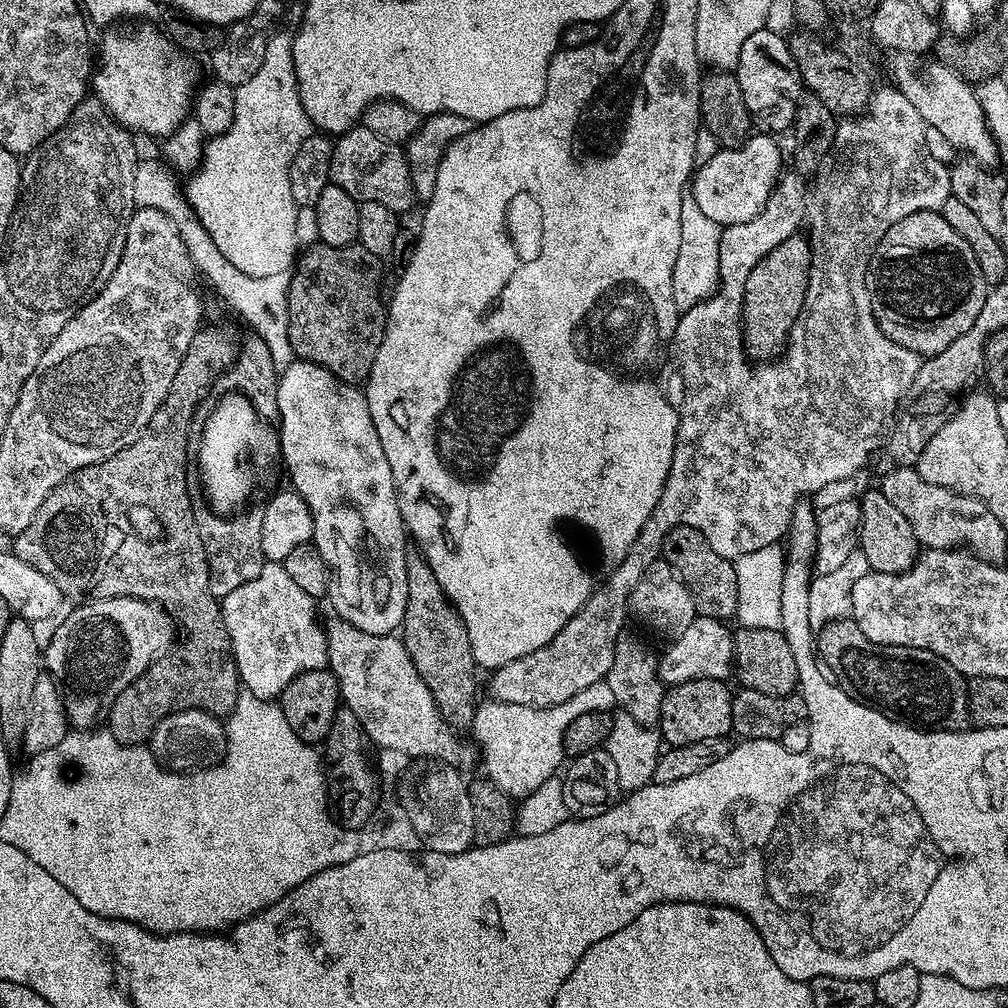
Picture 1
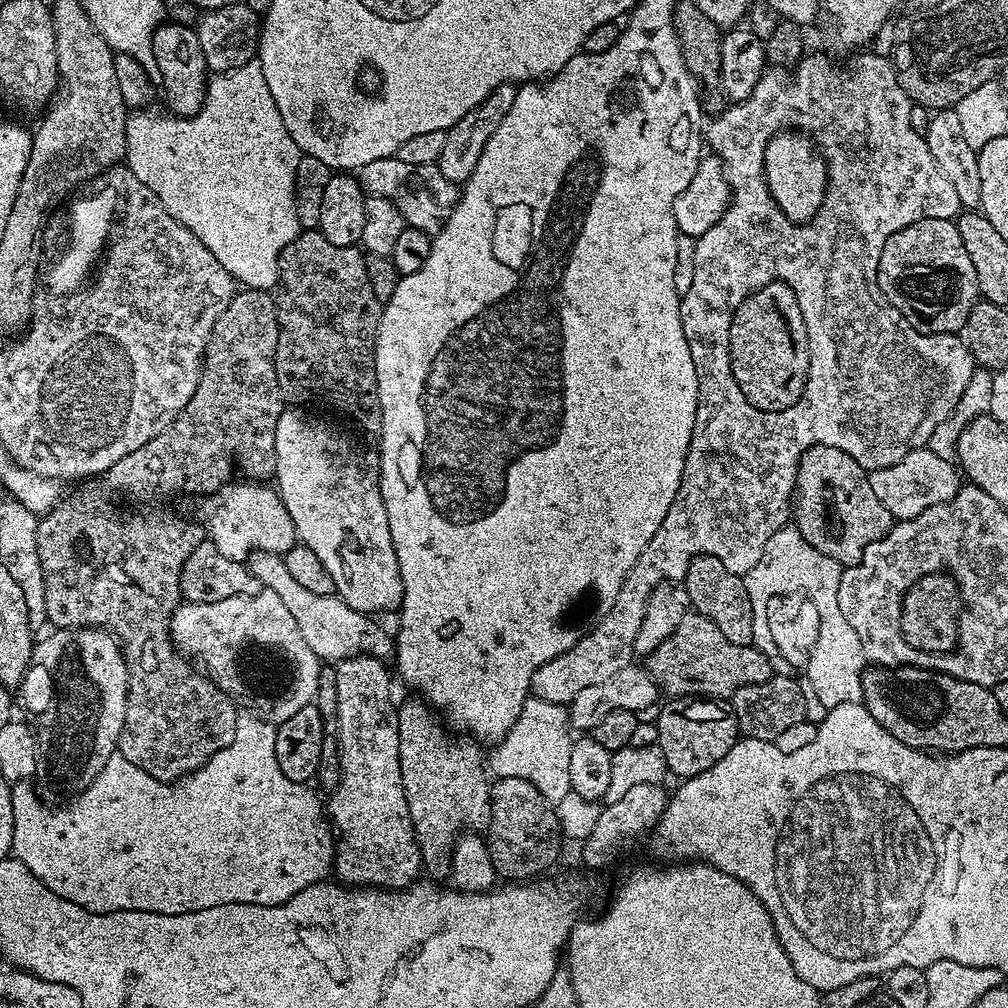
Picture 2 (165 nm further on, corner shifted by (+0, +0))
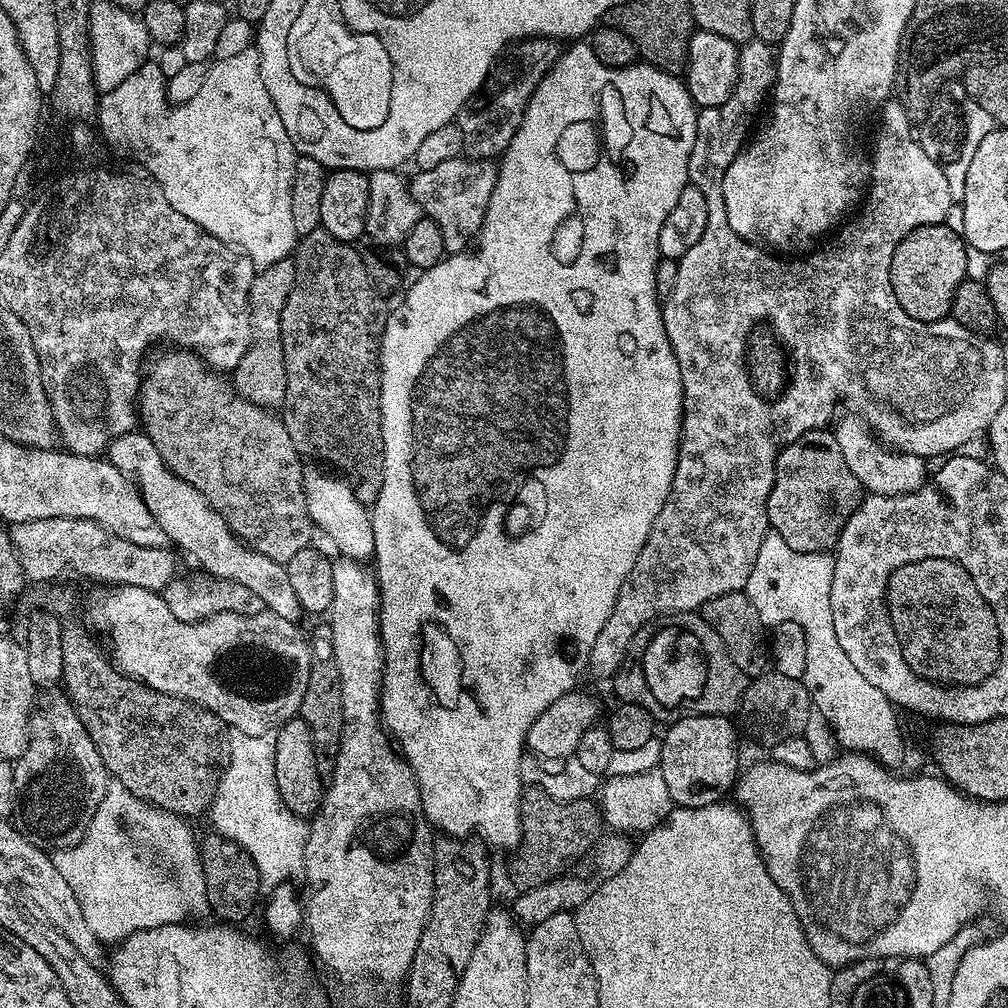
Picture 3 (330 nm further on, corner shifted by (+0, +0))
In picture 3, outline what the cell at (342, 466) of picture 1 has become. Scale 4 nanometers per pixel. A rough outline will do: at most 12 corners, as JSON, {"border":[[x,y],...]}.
{"border":[[304,473],[306,510],[341,557],[373,559],[369,509],[347,479]]}

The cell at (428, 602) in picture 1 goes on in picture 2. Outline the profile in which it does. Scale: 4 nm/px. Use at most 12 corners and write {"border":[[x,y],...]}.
{"border":[[416,700],[398,708],[398,758],[423,871],[487,833],[485,749]]}

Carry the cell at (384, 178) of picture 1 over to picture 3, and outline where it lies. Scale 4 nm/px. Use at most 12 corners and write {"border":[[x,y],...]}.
{"border":[[461,154],[410,187],[460,254],[484,225],[499,167]]}

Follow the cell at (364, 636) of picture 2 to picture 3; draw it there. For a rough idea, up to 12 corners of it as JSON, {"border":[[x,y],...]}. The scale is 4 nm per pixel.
{"border":[[143,430],[110,441],[156,525],[207,575],[248,586],[278,618],[302,609],[287,567],[239,540],[164,467]]}

